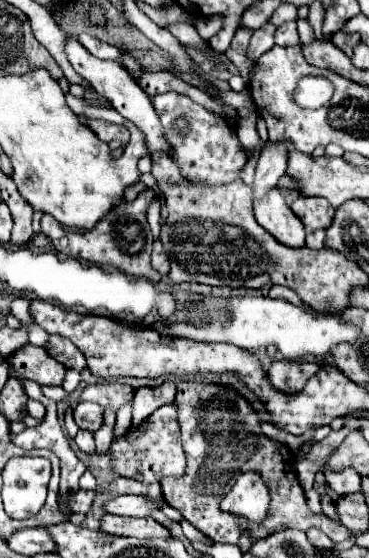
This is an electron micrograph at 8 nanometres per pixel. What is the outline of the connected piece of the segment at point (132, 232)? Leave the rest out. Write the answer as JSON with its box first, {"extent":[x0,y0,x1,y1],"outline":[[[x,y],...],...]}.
{"extent":[42,189,160,283],"outline":[[[144,189],[136,201],[126,201],[122,199],[118,205],[114,205],[92,229],[68,229],[60,225],[52,215],[42,215],[42,233],[52,241],[52,245],[74,259],[82,259],[88,263],[98,263],[98,265],[112,265],[118,271],[134,277],[144,277],[148,281],[158,283],[160,273],[156,273],[150,267],[150,253],[152,253],[152,233],[146,221],[146,211],[152,199],[156,197],[154,189]]]}

